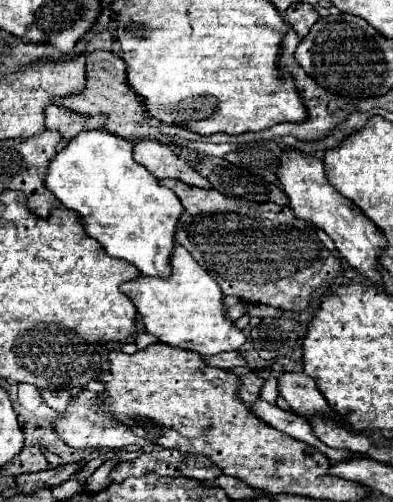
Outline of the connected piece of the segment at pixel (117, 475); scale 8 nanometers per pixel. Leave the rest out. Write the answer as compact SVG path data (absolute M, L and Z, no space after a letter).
M155 445L151 453L141 453L139 457L131 461L117 463L109 473L109 479L123 481L127 477L145 475L147 471L155 471L161 475L185 475L185 477L209 479L209 481L221 475L221 469L209 463L209 459L203 455L195 457L193 453L181 453L175 449L165 449L165 447Z

